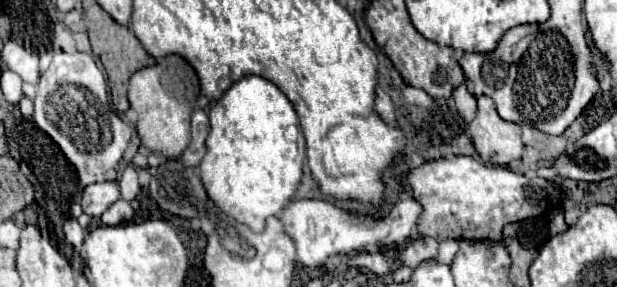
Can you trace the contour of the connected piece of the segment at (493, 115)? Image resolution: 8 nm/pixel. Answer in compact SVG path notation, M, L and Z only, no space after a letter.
M487 96L477 98L477 116L469 124L475 150L483 162L493 166L507 166L523 152L521 128L499 118L495 104Z

